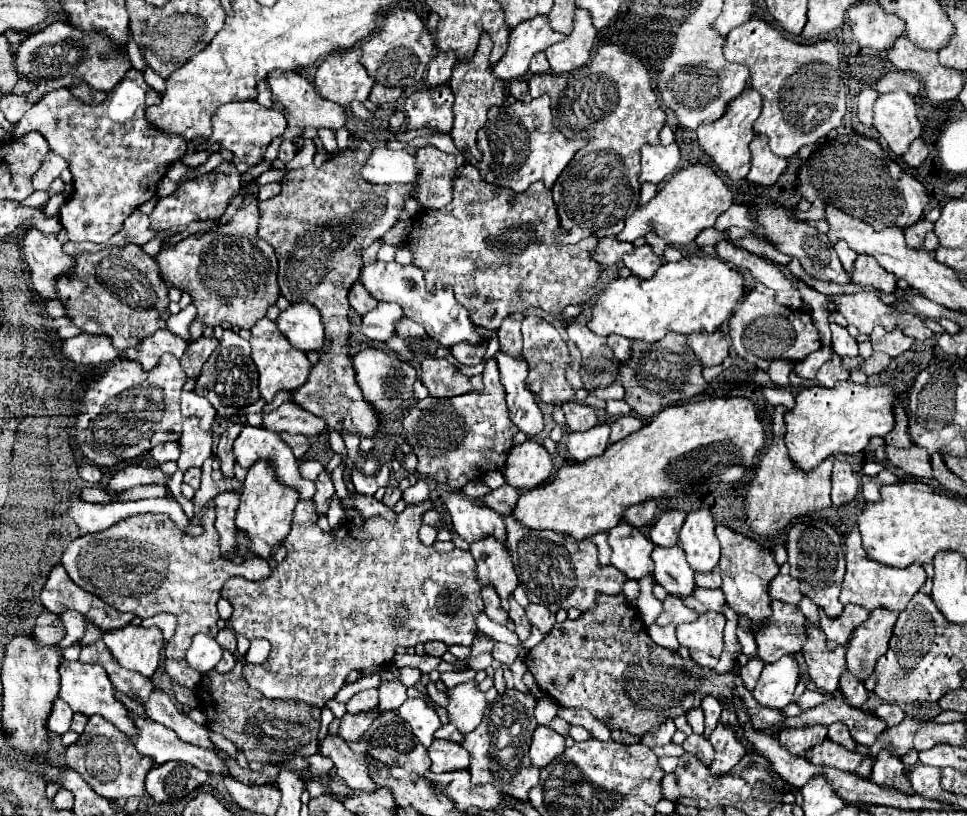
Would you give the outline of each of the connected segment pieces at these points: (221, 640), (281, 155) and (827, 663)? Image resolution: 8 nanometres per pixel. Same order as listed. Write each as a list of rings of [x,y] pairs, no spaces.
[[[230,628],[220,630],[220,632],[218,632],[218,636],[216,636],[216,642],[218,642],[224,650],[236,652],[236,634],[234,634]]]
[[[282,140],[282,144],[280,144],[280,152],[278,152],[278,160],[282,160],[284,164],[288,164],[288,162],[294,158],[294,154],[296,154],[296,146],[294,146],[292,142]]]
[[[808,626],[802,654],[816,688],[826,694],[836,692],[840,676],[846,672],[846,648],[830,652],[826,648],[826,638],[822,636],[822,630],[816,626]]]

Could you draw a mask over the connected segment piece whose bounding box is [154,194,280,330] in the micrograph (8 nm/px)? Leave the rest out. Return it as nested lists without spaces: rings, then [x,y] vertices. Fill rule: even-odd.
[[[248,194],[224,226],[188,236],[180,242],[164,242],[154,256],[162,280],[192,296],[192,304],[198,308],[196,320],[202,322],[202,330],[204,326],[216,328],[222,322],[252,328],[280,298],[276,254],[274,248],[258,236],[258,220],[258,200],[254,194]]]

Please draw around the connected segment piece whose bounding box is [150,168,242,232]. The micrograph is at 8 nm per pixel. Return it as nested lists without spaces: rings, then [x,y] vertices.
[[[218,168],[218,170],[214,170],[202,178],[184,182],[178,186],[176,192],[158,200],[158,204],[154,206],[154,210],[150,214],[150,230],[160,232],[160,230],[172,228],[172,226],[188,226],[192,220],[218,218],[224,214],[224,208],[228,206],[228,202],[232,200],[232,196],[238,192],[240,186],[242,186],[240,174],[234,172],[234,168],[230,168],[228,172]]]

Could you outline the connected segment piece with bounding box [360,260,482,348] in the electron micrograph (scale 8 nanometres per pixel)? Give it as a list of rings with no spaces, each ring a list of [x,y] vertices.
[[[374,260],[372,264],[366,264],[362,268],[362,284],[366,286],[366,290],[376,298],[376,300],[384,300],[384,302],[396,302],[398,306],[402,306],[406,318],[418,322],[424,326],[424,330],[428,332],[430,340],[436,340],[440,346],[444,348],[452,348],[460,342],[468,342],[468,344],[482,344],[482,336],[476,330],[474,322],[468,318],[466,308],[462,308],[462,304],[458,304],[458,300],[454,300],[452,290],[440,290],[438,294],[430,294],[424,286],[424,278],[422,278],[422,270],[416,268],[414,264],[402,266],[396,262],[378,262]]]

